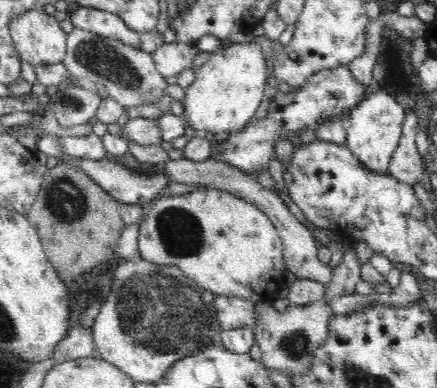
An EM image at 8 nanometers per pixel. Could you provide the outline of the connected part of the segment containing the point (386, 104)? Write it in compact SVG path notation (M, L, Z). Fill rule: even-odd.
M370 90L364 100L360 101L354 110L351 110L348 123L345 125L347 148L362 165L374 172L389 171L391 159L400 144L404 108L405 106L395 94L388 94L384 90Z

